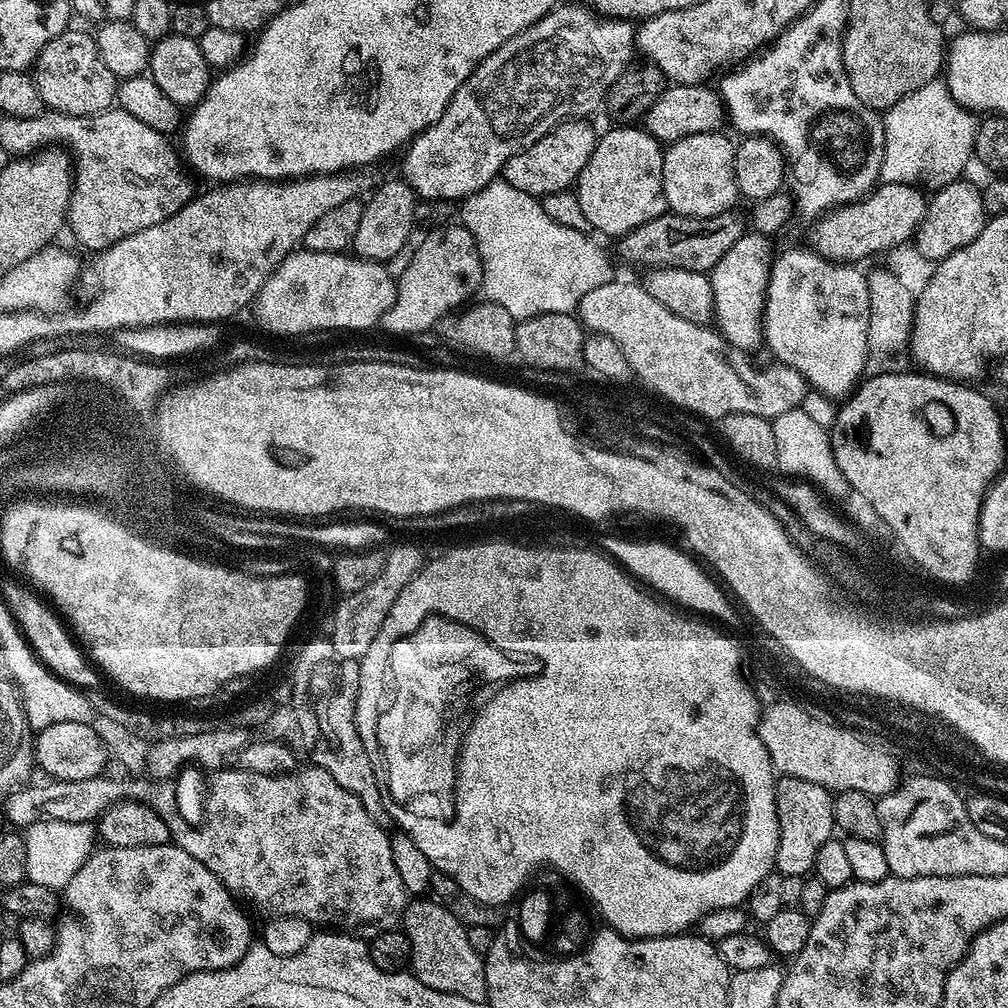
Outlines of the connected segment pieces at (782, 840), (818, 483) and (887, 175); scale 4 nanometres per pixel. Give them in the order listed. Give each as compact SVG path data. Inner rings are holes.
M780 776L776 781L776 813L778 814L778 854L775 871L785 878L800 876L804 878L812 872L814 858L818 858L818 850L822 842L833 839L837 831L834 810L832 809L833 793L818 782L806 782L806 778Z
M803 407L786 410L772 421L774 442L778 446L776 462L779 471L789 472L788 476L799 478L815 486L825 497L849 495L850 489L838 462L834 462L830 432L811 416Z
M934 79L925 86L920 86L912 94L906 94L894 106L885 109L884 117L884 146L880 180L885 184L913 184L926 178L932 186L940 187L950 181L959 179L966 164L971 162L974 153L975 136L979 121L977 117L961 104L954 102L949 94L945 81Z

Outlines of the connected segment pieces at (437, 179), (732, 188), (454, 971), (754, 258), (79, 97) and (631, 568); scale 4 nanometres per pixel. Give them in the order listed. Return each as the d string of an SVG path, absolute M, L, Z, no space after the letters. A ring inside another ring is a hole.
M563 4L547 12L542 19L534 22L534 26L498 46L498 50L486 57L472 71L470 78L458 86L442 118L407 145L403 153L402 179L421 201L463 202L470 194L497 179L503 173L504 163L514 158L514 154L526 150L526 146L534 146L538 138L550 134L550 130L562 122L591 117L591 112L599 108L601 111L614 82L633 63L632 52L634 56L637 51L636 28L629 19L601 15L580 4Z
M723 131L690 134L664 148L662 162L662 190L668 208L678 216L710 218L733 211L736 190L734 158L736 144Z
M432 898L413 899L405 907L402 931L408 937L412 951L410 971L418 978L418 982L446 994L458 994L458 998L470 998L470 1002L483 1005L487 1001L484 958L477 954L474 946L470 946L468 929L443 904Z
M746 234L722 254L710 273L715 327L736 350L753 350L762 344L764 299L774 259L774 251L768 244L771 244L769 237Z
M69 30L58 34L38 54L34 65L34 79L38 94L42 94L45 109L65 112L71 116L95 116L113 107L116 99L116 76L110 74L102 54L98 54L95 35Z
M616 536L606 537L602 544L601 547L605 553L620 564L629 575L665 599L674 600L672 602L679 607L686 606L687 611L700 616L710 616L708 618L712 620L716 618L715 621L721 625L732 618L732 612L728 612L723 596L720 596L716 589L712 588L712 584L708 584L708 581L704 580L701 568L692 568L692 564L688 564L688 560L684 560L684 556L676 556L675 545L664 542L626 540Z

